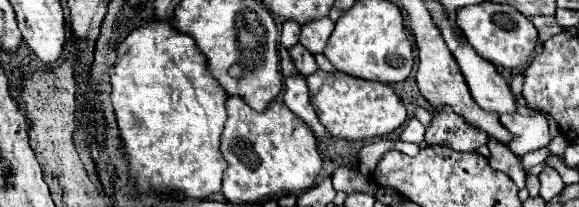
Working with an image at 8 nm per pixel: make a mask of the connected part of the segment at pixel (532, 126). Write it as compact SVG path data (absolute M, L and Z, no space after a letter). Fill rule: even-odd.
M501 114L501 124L515 136L513 144L509 144L509 150L517 156L525 156L527 152L547 148L551 142L547 118L543 114Z

